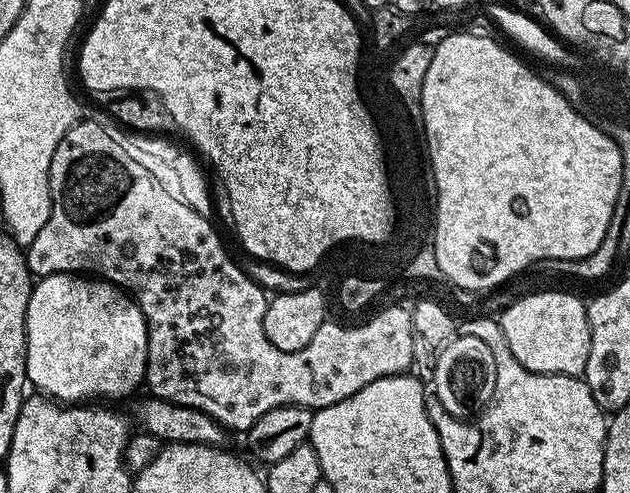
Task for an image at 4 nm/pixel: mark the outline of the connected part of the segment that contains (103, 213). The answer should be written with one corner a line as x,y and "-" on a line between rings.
80,120
76,122
73,128
69,128
69,132
65,132
61,144
57,144
57,152
53,152
53,164
49,172
49,180
51,181
49,220
45,220
45,228
41,228
41,232
37,232
37,240
33,240
33,244
25,247
27,266
36,279
44,278
50,274
98,276
104,282
114,282
119,289
126,290
134,298
147,321
147,377
145,386
146,389
151,389
148,391
154,397
173,404
197,408
201,413
207,414
214,422
219,423
224,431
239,430
239,432
246,432
253,423
261,420
261,416
265,416
265,412
273,412
273,408
306,406
308,410
314,412
329,404
337,404
341,400
351,398
357,392
361,392
361,388
365,388
365,384
373,384
373,380
381,380
385,376
393,376
394,374
406,374
412,369
411,361
415,355
413,352
413,320
411,319
411,310
403,306
387,306
380,314
373,315
368,322
363,322
360,326
342,326
339,322
328,320
321,324
321,328
317,328
317,336
313,336
313,340
309,344
305,344
305,348
301,348
297,352
281,352
281,348
274,346
269,340
269,336
265,336
265,328
263,327
269,301
268,291
259,286
251,278
250,273
235,263
232,251
228,247
227,250
223,247
218,232
211,227
210,221
212,219
208,215
193,212
193,208
189,208
189,204
181,204
177,195
172,193
170,189
167,191
160,179
156,178
147,167
142,166
133,155
125,152
125,148
123,145
117,144
117,140
113,140
107,132
107,126
101,124
100,121
86,122
86,120

